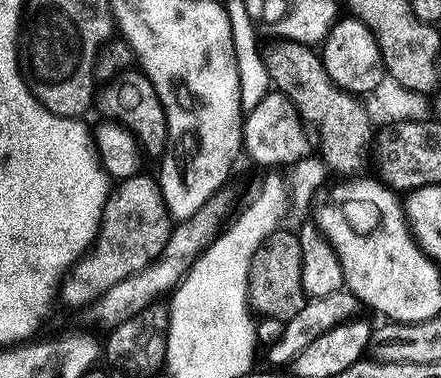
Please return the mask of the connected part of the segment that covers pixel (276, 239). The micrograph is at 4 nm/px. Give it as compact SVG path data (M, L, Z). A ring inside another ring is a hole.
M295 231L271 232L258 246L248 271L248 302L253 313L270 320L287 321L306 303L302 286L302 246Z

